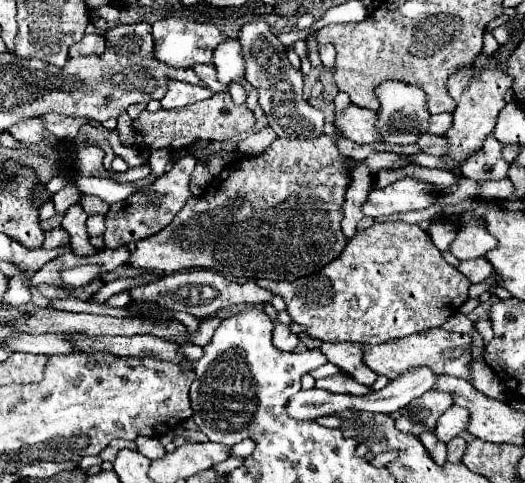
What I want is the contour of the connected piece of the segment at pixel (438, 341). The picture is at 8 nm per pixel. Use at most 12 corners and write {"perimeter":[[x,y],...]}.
{"perimeter":[[442,328],[366,346],[364,362],[390,380],[410,368],[470,380],[468,334]]}

